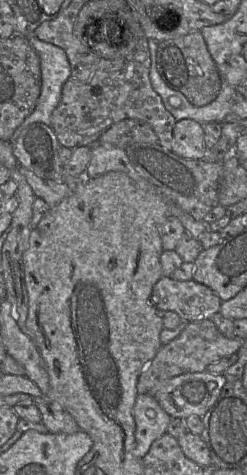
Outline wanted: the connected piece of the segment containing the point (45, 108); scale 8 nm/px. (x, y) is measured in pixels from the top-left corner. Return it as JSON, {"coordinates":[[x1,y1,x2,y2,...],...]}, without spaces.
{"coordinates":[[35,36,26,38,40,58,41,92,35,109,16,132,35,122,49,125,51,114,60,102,63,85,71,74,70,64,63,49]]}

